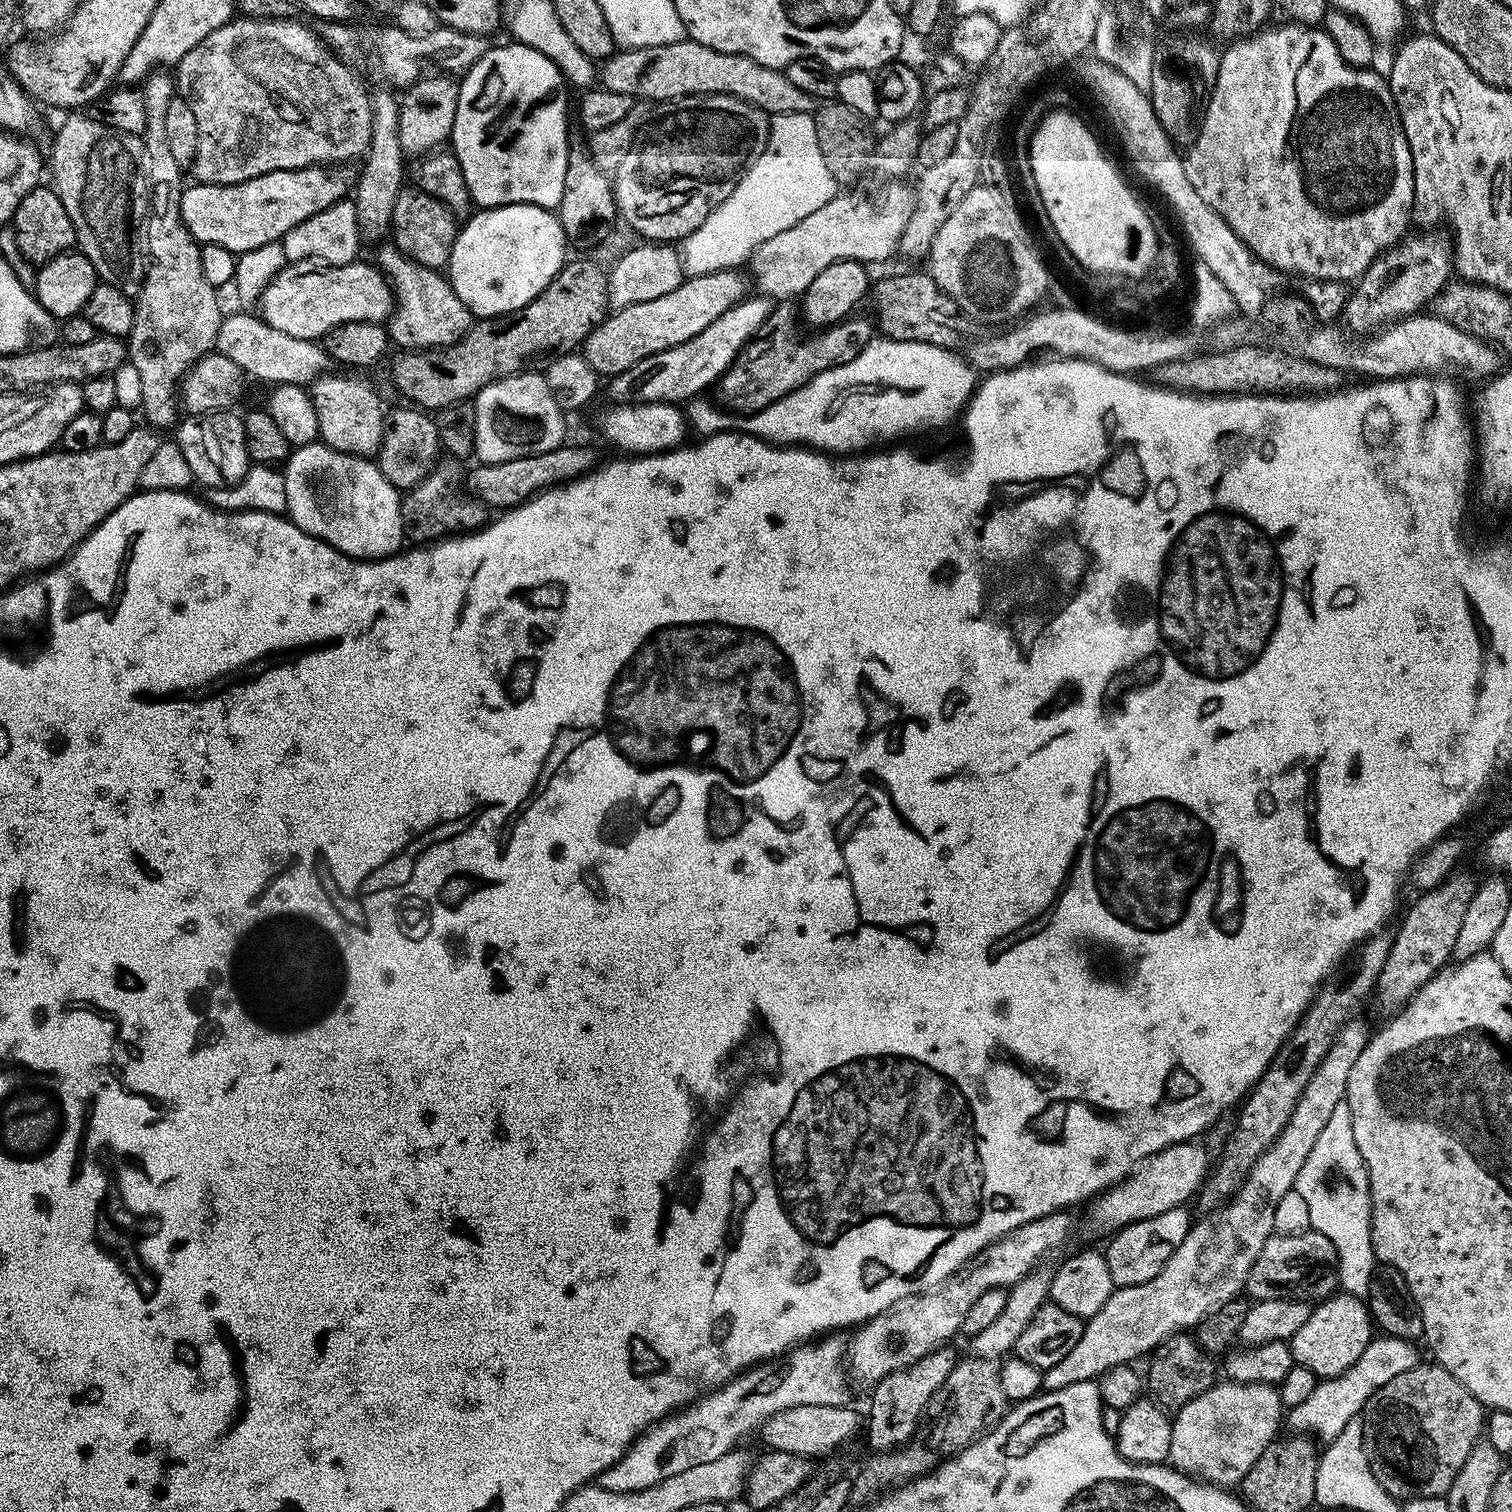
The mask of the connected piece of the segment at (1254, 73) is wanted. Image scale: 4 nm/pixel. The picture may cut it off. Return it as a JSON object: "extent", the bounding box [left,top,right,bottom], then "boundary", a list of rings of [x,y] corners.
{"extent":[1184,23,1416,282],"boundary":[[[1281,23],[1281,24],[1280,24],[1280,25],[1279,25],[1279,26],[1268,26],[1268,27],[1265,27],[1265,28],[1264,28],[1264,29],[1263,29],[1263,30],[1261,30],[1261,31],[1259,31],[1259,32],[1257,32],[1257,33],[1255,33],[1255,34],[1253,34],[1253,35],[1251,35],[1251,36],[1249,36],[1249,37],[1247,37],[1247,38],[1241,38],[1241,39],[1239,39],[1239,40],[1237,40],[1237,41],[1235,41],[1235,42],[1232,42],[1232,43],[1229,43],[1229,44],[1228,44],[1228,45],[1227,45],[1227,47],[1225,47],[1225,48],[1228,48],[1228,49],[1226,49],[1226,50],[1224,50],[1224,49],[1223,49],[1223,52],[1222,52],[1222,55],[1221,55],[1221,57],[1220,57],[1220,69],[1219,69],[1219,70],[1218,70],[1218,72],[1217,72],[1217,82],[1216,82],[1216,84],[1215,84],[1215,86],[1214,86],[1214,87],[1213,87],[1213,92],[1212,92],[1212,97],[1210,97],[1210,98],[1209,98],[1209,104],[1208,104],[1208,111],[1207,111],[1207,112],[1206,112],[1206,113],[1205,113],[1205,115],[1204,115],[1204,118],[1203,118],[1203,120],[1201,120],[1201,121],[1200,121],[1200,123],[1199,123],[1199,128],[1200,128],[1200,132],[1199,132],[1199,133],[1198,133],[1198,134],[1197,134],[1197,138],[1196,138],[1196,140],[1195,140],[1195,141],[1193,141],[1193,143],[1192,143],[1192,144],[1191,144],[1191,145],[1190,145],[1190,147],[1189,147],[1189,148],[1188,148],[1188,149],[1187,149],[1187,152],[1186,152],[1186,159],[1185,159],[1185,162],[1184,162],[1184,165],[1185,165],[1185,166],[1186,166],[1186,178],[1190,178],[1190,182],[1191,182],[1191,183],[1192,183],[1192,185],[1193,185],[1193,186],[1194,186],[1194,190],[1198,190],[1198,194],[1202,194],[1202,202],[1206,202],[1206,203],[1207,203],[1207,204],[1209,204],[1209,205],[1210,205],[1210,206],[1211,206],[1211,208],[1212,208],[1212,209],[1213,209],[1213,210],[1215,210],[1215,211],[1216,211],[1216,212],[1217,212],[1217,214],[1218,214],[1218,215],[1220,215],[1220,216],[1221,216],[1221,218],[1222,218],[1222,219],[1223,219],[1223,220],[1225,220],[1225,222],[1227,222],[1227,224],[1229,224],[1229,226],[1231,226],[1231,227],[1232,227],[1232,228],[1233,228],[1233,230],[1235,230],[1235,232],[1236,232],[1236,233],[1237,233],[1237,234],[1238,234],[1238,238],[1242,238],[1242,242],[1243,242],[1243,243],[1244,243],[1244,244],[1245,244],[1245,246],[1247,246],[1247,247],[1248,247],[1248,248],[1249,248],[1249,249],[1250,249],[1250,250],[1251,250],[1251,251],[1252,251],[1252,252],[1253,252],[1253,254],[1255,254],[1255,256],[1257,256],[1257,258],[1259,258],[1259,260],[1265,260],[1265,261],[1266,261],[1266,262],[1267,262],[1267,264],[1271,264],[1271,265],[1272,265],[1272,267],[1273,267],[1273,268],[1277,268],[1277,270],[1279,270],[1279,272],[1283,272],[1283,273],[1285,273],[1285,274],[1293,274],[1293,273],[1292,273],[1292,272],[1297,272],[1297,274],[1298,274],[1298,275],[1300,275],[1300,278],[1315,278],[1315,279],[1316,279],[1316,280],[1317,280],[1317,281],[1320,281],[1320,282],[1332,282],[1332,281],[1328,281],[1328,280],[1350,280],[1350,282],[1352,282],[1352,281],[1355,281],[1355,280],[1356,280],[1356,279],[1357,279],[1357,278],[1359,278],[1359,277],[1361,277],[1361,276],[1362,276],[1362,275],[1363,275],[1363,273],[1364,273],[1364,272],[1365,272],[1365,271],[1367,271],[1367,269],[1368,269],[1368,268],[1369,268],[1369,267],[1371,267],[1371,266],[1372,266],[1372,264],[1373,264],[1373,263],[1375,263],[1375,261],[1376,261],[1376,260],[1377,260],[1377,259],[1379,259],[1379,258],[1380,258],[1380,257],[1381,257],[1381,256],[1383,256],[1383,255],[1384,255],[1384,254],[1385,254],[1385,253],[1386,253],[1386,252],[1388,252],[1388,251],[1389,251],[1389,249],[1391,249],[1391,248],[1392,248],[1392,247],[1393,247],[1393,246],[1395,246],[1395,245],[1398,245],[1398,244],[1400,244],[1400,242],[1401,242],[1401,240],[1402,240],[1402,237],[1403,237],[1403,236],[1404,236],[1404,235],[1405,235],[1405,232],[1406,232],[1406,231],[1404,231],[1404,227],[1406,227],[1406,226],[1407,226],[1407,224],[1408,224],[1408,216],[1409,216],[1409,220],[1410,220],[1410,213],[1411,213],[1411,212],[1412,212],[1412,211],[1413,211],[1413,208],[1414,208],[1414,205],[1415,205],[1415,203],[1416,203],[1416,183],[1415,183],[1415,182],[1414,182],[1414,166],[1413,166],[1413,165],[1412,165],[1412,155],[1411,155],[1411,154],[1410,154],[1410,146],[1409,146],[1409,145],[1408,145],[1408,143],[1407,143],[1407,142],[1406,142],[1406,134],[1405,134],[1405,133],[1404,133],[1404,127],[1403,127],[1403,126],[1402,126],[1402,122],[1401,122],[1401,121],[1400,121],[1400,111],[1399,111],[1399,109],[1398,109],[1398,108],[1397,108],[1397,104],[1396,104],[1396,100],[1395,100],[1395,98],[1393,98],[1393,94],[1392,94],[1392,90],[1391,90],[1391,88],[1390,88],[1390,87],[1389,87],[1389,85],[1388,85],[1388,81],[1387,81],[1387,79],[1386,79],[1386,78],[1385,78],[1385,77],[1384,77],[1384,76],[1383,76],[1383,75],[1382,75],[1382,74],[1381,74],[1381,76],[1380,76],[1380,75],[1379,75],[1379,74],[1378,74],[1378,73],[1376,73],[1376,72],[1372,72],[1372,71],[1373,71],[1373,69],[1370,69],[1370,68],[1367,68],[1367,69],[1363,69],[1363,68],[1352,68],[1352,67],[1351,67],[1351,66],[1350,66],[1350,65],[1348,65],[1348,64],[1347,64],[1347,63],[1346,63],[1346,61],[1345,61],[1345,60],[1344,60],[1344,59],[1343,59],[1343,58],[1342,58],[1342,54],[1340,54],[1340,53],[1339,53],[1339,52],[1338,52],[1338,46],[1336,46],[1336,45],[1335,45],[1335,44],[1334,44],[1334,42],[1333,42],[1333,41],[1332,41],[1332,40],[1331,40],[1331,39],[1330,39],[1330,37],[1329,37],[1329,36],[1328,36],[1328,33],[1327,33],[1327,32],[1325,32],[1325,31],[1324,31],[1324,29],[1323,29],[1323,27],[1320,27],[1320,26],[1317,26],[1317,27],[1308,27],[1308,26],[1306,26],[1306,25],[1304,25],[1304,24],[1293,24],[1293,23]]]}

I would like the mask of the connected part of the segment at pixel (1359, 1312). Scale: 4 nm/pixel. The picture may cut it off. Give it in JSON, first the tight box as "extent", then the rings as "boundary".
{"extent":[1291,1290,1374,1378],"boundary":[[[1340,1290],[1327,1299],[1321,1299],[1311,1309],[1309,1318],[1299,1327],[1298,1332],[1291,1336],[1292,1358],[1295,1363],[1306,1366],[1306,1370],[1314,1370],[1314,1374],[1318,1378],[1342,1375],[1344,1371],[1349,1370],[1350,1366],[1354,1365],[1373,1337],[1374,1325],[1367,1303],[1361,1297],[1352,1296],[1350,1293]]]}

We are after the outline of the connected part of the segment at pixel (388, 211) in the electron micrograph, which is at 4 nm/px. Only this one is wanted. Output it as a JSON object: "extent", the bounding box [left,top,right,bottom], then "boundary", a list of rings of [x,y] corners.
{"extent":[353,91,406,241],"boundary":[[[391,91],[388,92],[378,94],[376,92],[373,95],[372,138],[364,156],[363,163],[365,164],[361,174],[359,172],[357,175],[354,186],[353,204],[356,208],[360,234],[365,241],[376,239],[379,241],[389,233],[394,205],[406,182],[404,180],[406,160],[401,150],[400,127],[398,126],[399,101]]]}

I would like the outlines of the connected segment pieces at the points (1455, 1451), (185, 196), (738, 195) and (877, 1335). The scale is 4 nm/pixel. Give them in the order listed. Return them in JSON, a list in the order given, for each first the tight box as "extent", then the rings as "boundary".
[{"extent":[1363,1362,1486,1502],"boundary":[[[1420,1362],[1416,1368],[1392,1378],[1381,1389],[1378,1389],[1366,1402],[1363,1423],[1367,1431],[1376,1440],[1384,1440],[1384,1449],[1380,1452],[1380,1460],[1369,1459],[1368,1465],[1378,1478],[1378,1482],[1387,1492],[1404,1502],[1409,1497],[1439,1496],[1447,1497],[1454,1478],[1458,1478],[1458,1470],[1462,1470],[1462,1462],[1470,1458],[1470,1450],[1481,1439],[1486,1428],[1486,1408],[1480,1403],[1450,1370],[1435,1362]]]},{"extent":[179,165,354,255],"boundary":[[[310,165],[290,171],[271,171],[238,184],[195,183],[183,191],[179,214],[201,245],[219,245],[235,255],[281,241],[290,229],[330,205],[345,199],[354,186],[348,166]]]},{"extent":[703,112,838,260],"boundary":[[[807,112],[772,116],[768,145],[748,167],[738,186],[706,218],[703,231],[716,231],[717,242],[732,252],[734,259],[744,260],[767,239],[790,229],[836,197],[838,185],[830,174],[821,133],[816,133],[816,118]]]},{"extent":[846,1211,1068,1385],"boundary":[[[1067,1211],[1052,1212],[1049,1216],[1023,1224],[1015,1228],[1002,1239],[995,1240],[976,1255],[963,1270],[956,1273],[939,1290],[933,1290],[918,1296],[907,1296],[878,1314],[859,1329],[860,1332],[850,1342],[850,1351],[846,1362],[852,1366],[852,1372],[862,1383],[871,1385],[918,1362],[935,1348],[943,1348],[957,1331],[963,1329],[964,1320],[970,1314],[970,1306],[991,1288],[1011,1289],[1023,1276],[1029,1276],[1036,1264],[1047,1252],[1060,1248],[1068,1240]]]}]

